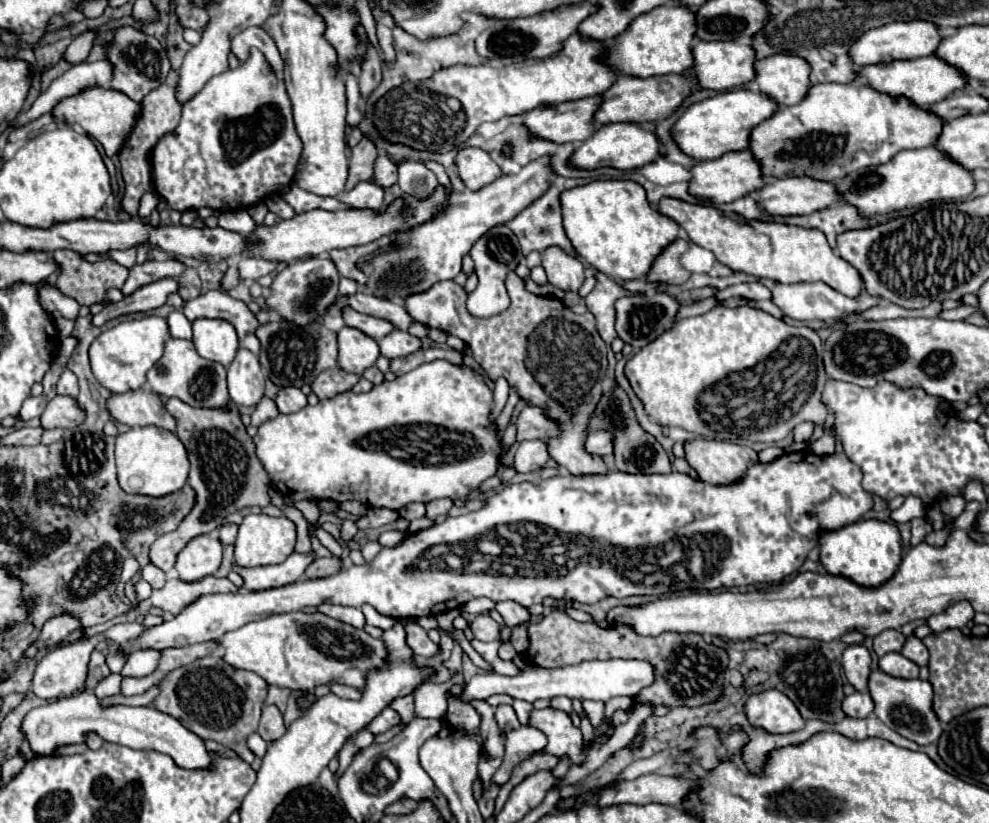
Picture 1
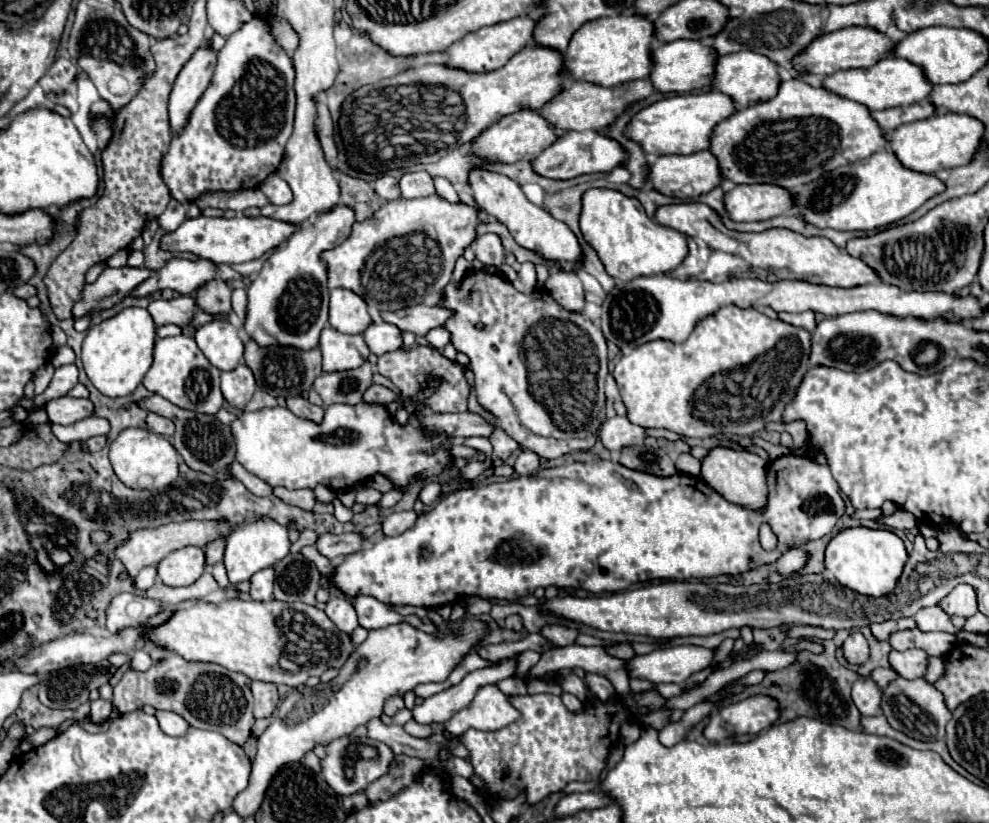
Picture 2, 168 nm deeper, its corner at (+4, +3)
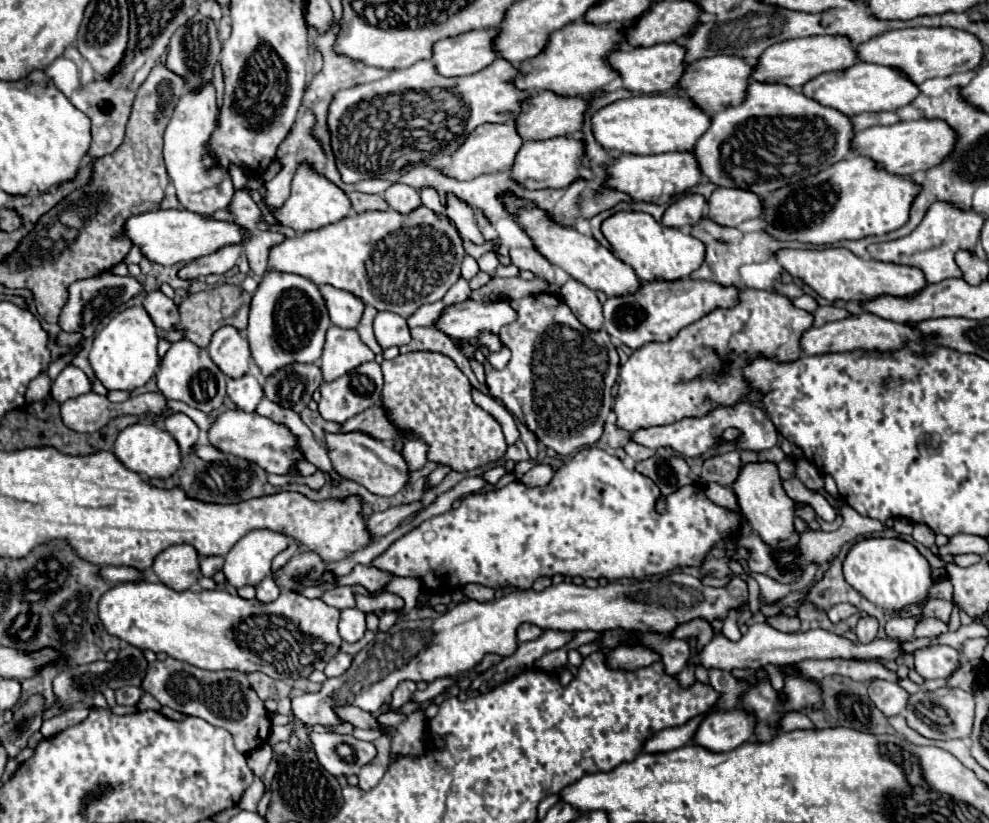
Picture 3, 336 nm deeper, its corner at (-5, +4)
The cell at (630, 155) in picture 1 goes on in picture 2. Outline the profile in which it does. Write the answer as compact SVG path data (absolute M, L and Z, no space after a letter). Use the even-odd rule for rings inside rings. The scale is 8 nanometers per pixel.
M569 131L569 133L559 133L557 141L547 149L543 149L539 157L531 161L531 165L537 175L549 177L549 179L573 179L585 173L611 171L617 165L621 165L625 159L627 159L627 153L621 149L621 145L605 135L593 133L593 131L585 131L585 133Z

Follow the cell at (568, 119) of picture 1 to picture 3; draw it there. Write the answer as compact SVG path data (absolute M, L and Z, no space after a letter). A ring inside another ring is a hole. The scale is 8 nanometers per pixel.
M514 122L482 124L454 152L452 162L444 166L444 174L452 176L456 180L472 180L480 174L496 174L500 170L508 170L514 164L520 148L522 148L522 136L518 134L518 128L516 128Z

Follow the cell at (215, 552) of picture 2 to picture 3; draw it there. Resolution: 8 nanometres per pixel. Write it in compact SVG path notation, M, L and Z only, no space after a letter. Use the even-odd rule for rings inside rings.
M204 556L200 560L200 568L202 568L204 576L214 576L214 572L222 570L222 564L224 564L222 556Z

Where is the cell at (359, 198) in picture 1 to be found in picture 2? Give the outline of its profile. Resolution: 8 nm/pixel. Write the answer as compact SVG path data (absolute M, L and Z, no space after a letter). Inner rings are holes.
M337 205L295 229L287 247L277 249L269 259L265 259L257 279L247 287L247 317L243 331L251 341L261 347L281 345L315 349L319 345L319 335L327 325L329 309L327 267L319 259L319 253L337 247L349 235L353 223L353 211L345 205Z

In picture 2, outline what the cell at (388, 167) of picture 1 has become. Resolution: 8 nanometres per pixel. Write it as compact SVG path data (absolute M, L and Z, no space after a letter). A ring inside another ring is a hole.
M383 175L379 179L375 179L373 183L373 189L375 193L385 199L385 201L393 201L393 199L399 199L401 197L401 191L399 191L399 181L391 175Z

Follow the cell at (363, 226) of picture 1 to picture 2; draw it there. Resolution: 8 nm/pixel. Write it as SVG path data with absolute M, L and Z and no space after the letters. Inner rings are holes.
M191 217L185 219L175 231L169 231L161 237L159 247L171 253L183 253L189 251L197 257L203 259L211 259L215 263L245 263L251 259L259 259L265 251L277 247L285 237L289 237L297 227L283 223L283 221L275 221L269 217Z

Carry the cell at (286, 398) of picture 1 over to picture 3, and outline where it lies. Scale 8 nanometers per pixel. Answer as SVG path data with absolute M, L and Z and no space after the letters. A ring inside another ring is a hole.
M338 430L338 432L324 432L324 438L326 438L328 456L334 464L334 470L340 476L362 484L376 496L394 496L406 486L408 482L406 462L400 456L400 452L394 450L392 446L380 440L374 440L372 436L366 436L366 432L346 432L344 434Z

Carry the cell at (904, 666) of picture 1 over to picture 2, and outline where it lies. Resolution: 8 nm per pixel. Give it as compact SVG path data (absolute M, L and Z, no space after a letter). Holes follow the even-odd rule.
M907 649L907 651L891 651L889 655L891 667L905 679L925 677L929 655L923 649Z

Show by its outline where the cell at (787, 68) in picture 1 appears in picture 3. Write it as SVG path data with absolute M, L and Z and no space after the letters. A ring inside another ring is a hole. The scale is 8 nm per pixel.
M712 56L706 60L694 62L694 66L686 66L686 72L680 80L680 86L688 90L690 98L704 108L704 112L714 114L722 112L734 104L742 104L746 100L746 88L750 86L754 74L754 66L738 56Z

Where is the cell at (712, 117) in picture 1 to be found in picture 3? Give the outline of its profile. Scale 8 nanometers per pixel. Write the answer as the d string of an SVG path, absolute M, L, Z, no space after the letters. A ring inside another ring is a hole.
M640 94L628 100L618 100L592 116L592 130L596 140L616 152L628 154L662 154L662 152L692 152L700 136L710 128L710 114L706 114L694 100L686 96Z

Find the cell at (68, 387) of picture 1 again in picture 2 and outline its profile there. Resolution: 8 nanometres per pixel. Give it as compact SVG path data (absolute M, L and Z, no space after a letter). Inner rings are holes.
M63 365L63 367L55 369L55 375L53 375L49 387L47 387L41 395L37 395L37 397L33 399L33 405L29 407L29 411L41 409L41 407L45 407L51 399L57 399L57 397L67 395L67 393L77 385L77 381L79 381L77 375L79 375L79 373L77 373L77 367L75 367L75 365Z

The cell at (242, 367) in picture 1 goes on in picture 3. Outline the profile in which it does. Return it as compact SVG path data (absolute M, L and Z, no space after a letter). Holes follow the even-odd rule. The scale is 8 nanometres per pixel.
M244 374L242 378L228 380L228 396L230 400L244 412L254 412L258 402L264 398L262 386L252 374Z

